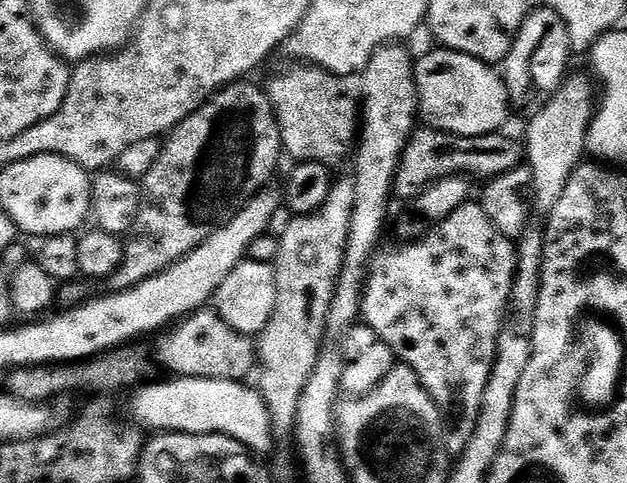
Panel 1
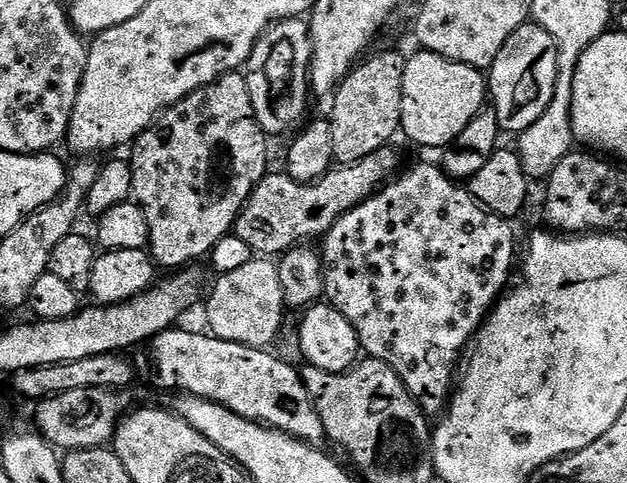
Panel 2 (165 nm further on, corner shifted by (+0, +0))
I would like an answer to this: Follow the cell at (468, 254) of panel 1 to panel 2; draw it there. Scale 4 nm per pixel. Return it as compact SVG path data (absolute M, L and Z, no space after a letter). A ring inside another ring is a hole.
M416 164L413 168L407 168L405 167L399 175L389 180L380 191L366 198L358 206L354 206L354 210L342 214L342 218L334 222L330 231L324 233L322 237L324 296L327 303L334 305L350 322L350 326L354 326L360 339L361 349L371 359L389 364L398 374L398 378L402 378L406 390L410 390L410 394L419 402L425 413L440 414L447 409L448 401L452 399L454 381L457 379L458 369L461 367L466 349L473 343L476 333L483 328L484 321L488 319L488 313L495 308L497 300L505 295L509 287L508 275L512 272L512 259L516 256L516 232L512 229L511 219L489 212L468 193L467 187L453 180L443 167L436 165L435 168L432 164Z

